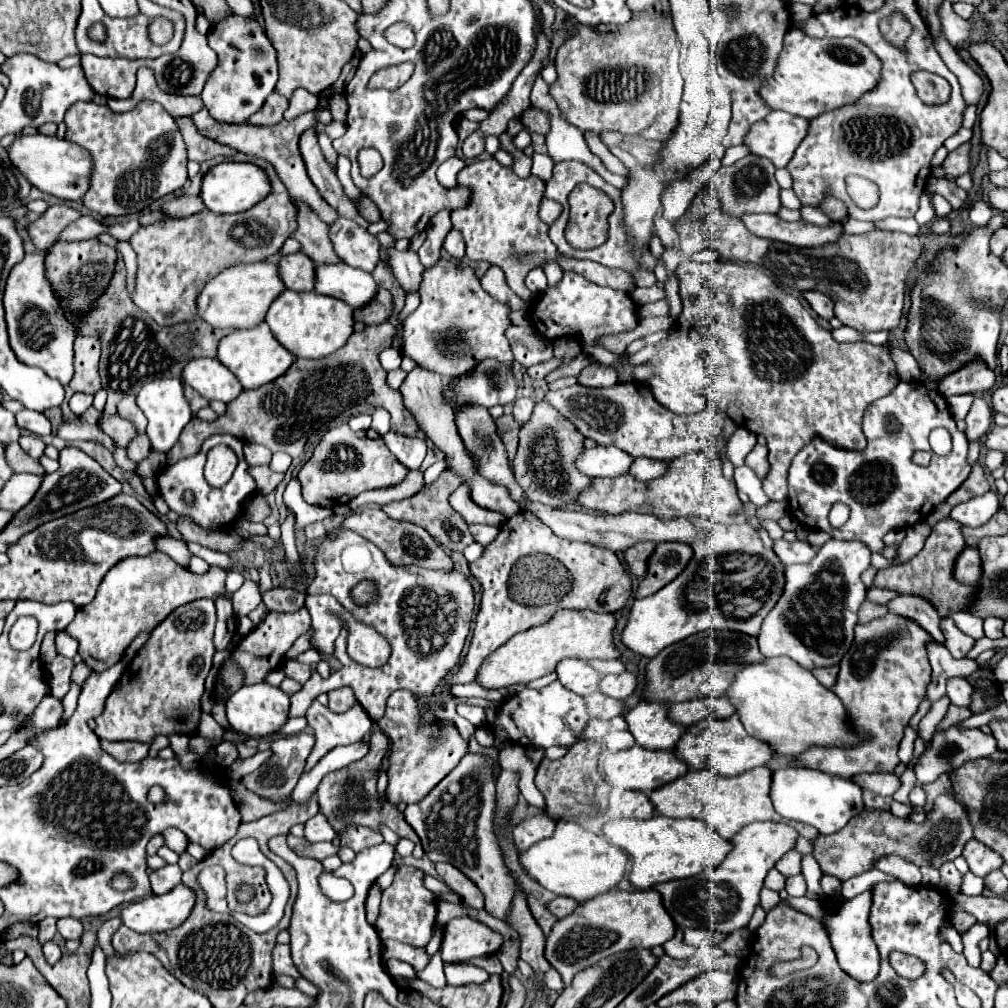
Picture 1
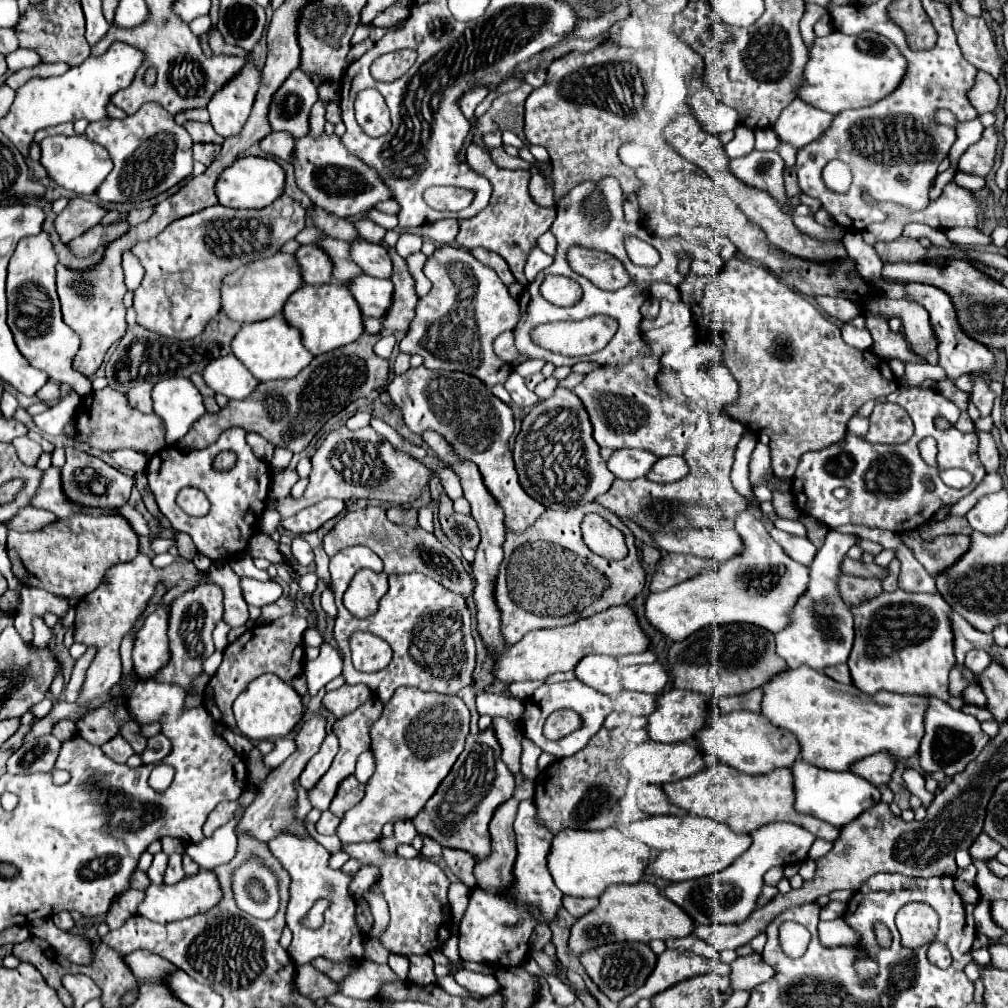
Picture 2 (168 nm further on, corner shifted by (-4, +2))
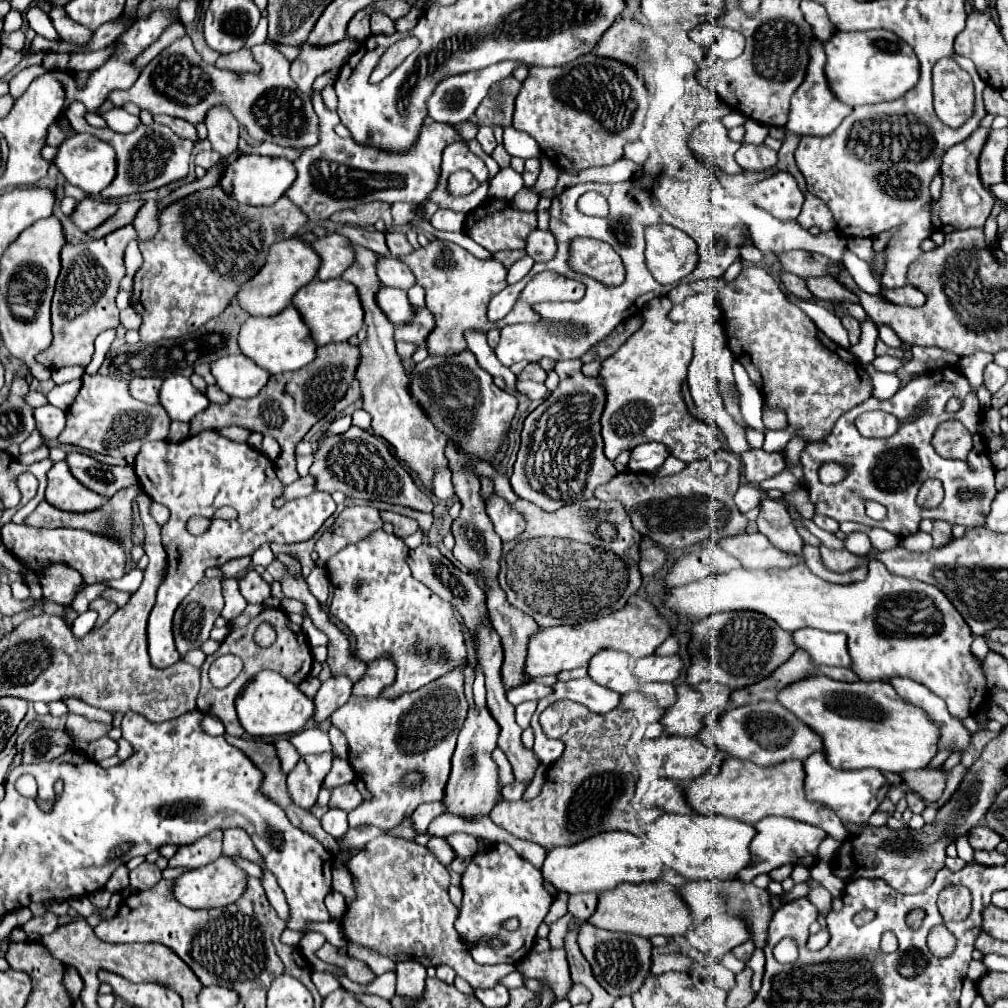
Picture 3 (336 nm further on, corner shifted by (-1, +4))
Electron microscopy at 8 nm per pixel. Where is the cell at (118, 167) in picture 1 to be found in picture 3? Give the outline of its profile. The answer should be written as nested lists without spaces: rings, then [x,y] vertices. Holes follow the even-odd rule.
[[[71,104],[71,108],[67,110],[65,116],[71,122],[73,130],[75,132],[89,132],[89,134],[97,136],[99,140],[111,144],[117,154],[117,174],[115,174],[115,180],[101,192],[103,198],[123,198],[123,196],[155,190],[155,188],[161,188],[173,180],[181,180],[187,176],[191,150],[193,150],[191,140],[183,140],[183,138],[175,136],[167,126],[155,124],[155,122],[149,126],[139,124],[129,134],[119,134],[119,132],[113,132],[111,128],[93,128],[85,122],[85,118],[83,118],[85,112],[87,110],[83,108],[83,104]]]

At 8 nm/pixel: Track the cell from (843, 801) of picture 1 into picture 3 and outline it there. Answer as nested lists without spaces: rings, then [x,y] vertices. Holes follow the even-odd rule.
[[[815,752],[805,762],[805,796],[811,802],[823,804],[825,808],[833,810],[841,822],[865,824],[869,816],[879,808],[881,800],[885,798],[889,786],[879,770],[865,768],[865,770],[835,770],[827,764],[823,752]]]

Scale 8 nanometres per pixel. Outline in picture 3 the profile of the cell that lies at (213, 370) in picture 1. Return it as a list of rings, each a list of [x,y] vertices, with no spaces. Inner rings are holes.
[[[243,354],[223,356],[211,364],[211,374],[217,380],[217,386],[237,398],[253,398],[269,378],[269,372],[259,368],[253,360]]]

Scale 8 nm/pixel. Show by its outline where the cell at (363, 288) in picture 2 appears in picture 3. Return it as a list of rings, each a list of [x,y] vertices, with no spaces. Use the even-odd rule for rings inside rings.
[[[381,286],[377,296],[375,296],[379,308],[383,310],[383,314],[391,320],[391,324],[401,326],[407,324],[413,316],[413,306],[407,300],[407,292],[399,290],[399,288],[387,288]]]

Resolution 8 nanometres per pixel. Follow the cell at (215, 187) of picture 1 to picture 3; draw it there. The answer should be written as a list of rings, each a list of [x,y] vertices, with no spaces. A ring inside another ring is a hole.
[[[243,154],[237,156],[223,172],[219,186],[227,196],[237,200],[239,204],[249,204],[249,206],[269,206],[275,200],[279,200],[285,190],[293,184],[295,180],[295,166],[285,160],[285,158],[273,158],[273,156],[261,156],[261,154]]]

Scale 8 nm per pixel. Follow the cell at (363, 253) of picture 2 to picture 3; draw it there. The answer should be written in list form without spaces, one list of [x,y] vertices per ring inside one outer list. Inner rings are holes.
[[[381,256],[377,260],[377,276],[383,286],[393,286],[401,290],[409,290],[415,284],[415,278],[407,264],[389,256]]]

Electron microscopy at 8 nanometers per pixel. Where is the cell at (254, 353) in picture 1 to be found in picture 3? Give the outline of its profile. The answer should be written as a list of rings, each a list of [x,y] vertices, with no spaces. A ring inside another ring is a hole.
[[[287,306],[281,314],[271,316],[271,318],[251,316],[241,326],[237,342],[239,342],[241,354],[255,360],[255,364],[259,364],[263,370],[267,370],[271,374],[283,374],[283,372],[299,370],[315,358],[315,344],[309,336],[305,322],[301,320],[299,312],[293,306]]]

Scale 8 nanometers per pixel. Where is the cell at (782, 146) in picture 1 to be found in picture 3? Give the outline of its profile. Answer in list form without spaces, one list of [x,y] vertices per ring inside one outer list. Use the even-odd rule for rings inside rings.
[[[813,40],[809,54],[811,54],[811,60],[807,64],[807,76],[805,76],[803,84],[797,88],[795,96],[791,98],[791,110],[789,110],[789,120],[787,120],[785,128],[799,136],[827,136],[841,124],[841,120],[845,116],[851,114],[851,108],[847,104],[839,102],[827,86],[827,80],[823,74],[823,64],[825,64],[823,44]]]

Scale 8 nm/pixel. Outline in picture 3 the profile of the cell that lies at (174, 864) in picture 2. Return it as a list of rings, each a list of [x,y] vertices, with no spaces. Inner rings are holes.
[[[216,829],[203,840],[191,844],[191,846],[181,846],[173,858],[169,858],[169,868],[185,866],[189,870],[205,866],[221,856],[221,842],[223,842],[223,830]]]

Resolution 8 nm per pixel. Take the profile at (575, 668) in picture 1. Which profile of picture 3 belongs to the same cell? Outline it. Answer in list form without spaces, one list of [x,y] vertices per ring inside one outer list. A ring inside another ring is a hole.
[[[603,650],[597,652],[591,660],[589,660],[589,676],[617,692],[617,694],[627,694],[639,688],[639,682],[635,680],[631,666],[629,666],[629,656],[625,652],[617,652],[617,650]]]

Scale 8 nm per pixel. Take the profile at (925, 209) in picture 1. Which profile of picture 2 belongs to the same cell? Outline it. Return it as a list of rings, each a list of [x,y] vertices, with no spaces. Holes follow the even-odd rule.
[[[956,227],[944,230],[948,240],[961,245],[991,245],[991,237],[981,233],[977,228]]]

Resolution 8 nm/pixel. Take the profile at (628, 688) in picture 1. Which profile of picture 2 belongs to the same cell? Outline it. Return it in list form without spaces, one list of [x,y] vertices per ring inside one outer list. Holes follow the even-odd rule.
[[[660,662],[622,668],[622,686],[626,690],[656,694],[662,692],[666,684],[668,684],[668,672]]]

